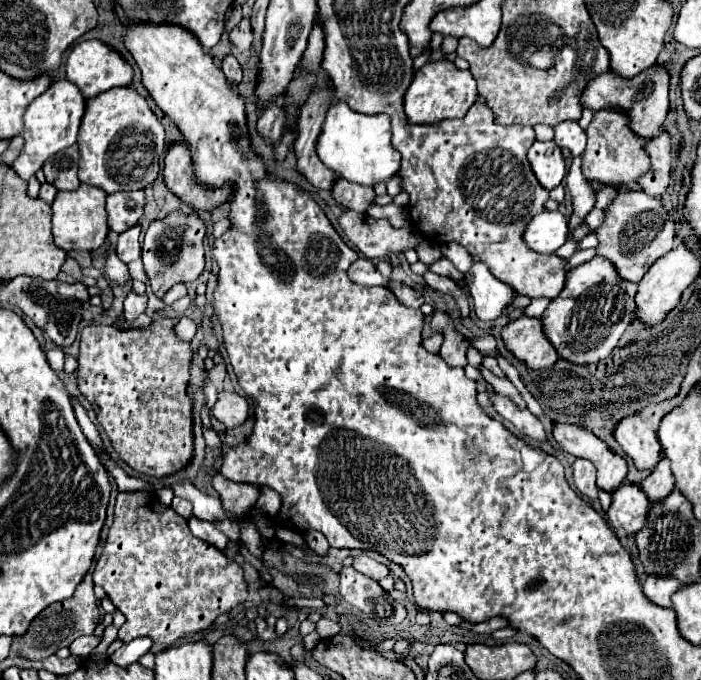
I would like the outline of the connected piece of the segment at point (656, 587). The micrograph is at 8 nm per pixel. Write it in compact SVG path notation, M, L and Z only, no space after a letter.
M649 575L647 581L643 583L643 593L647 599L651 599L655 605L661 607L671 607L671 595L681 587L681 583L673 577L657 577Z

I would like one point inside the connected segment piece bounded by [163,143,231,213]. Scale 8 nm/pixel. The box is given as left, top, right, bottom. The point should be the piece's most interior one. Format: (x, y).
(178, 177)

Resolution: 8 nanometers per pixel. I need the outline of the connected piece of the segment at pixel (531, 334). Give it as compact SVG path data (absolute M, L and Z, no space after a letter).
M519 317L501 329L505 347L531 369L551 367L559 355L545 337L541 317Z

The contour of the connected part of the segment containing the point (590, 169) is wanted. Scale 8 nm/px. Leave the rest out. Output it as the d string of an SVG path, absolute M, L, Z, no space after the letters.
M617 109L597 111L587 127L587 147L583 151L583 177L587 181L597 181L609 187L637 183L637 179L651 169L651 159L647 153L649 141L649 137L641 137L631 131L627 113L623 115L623 111Z

